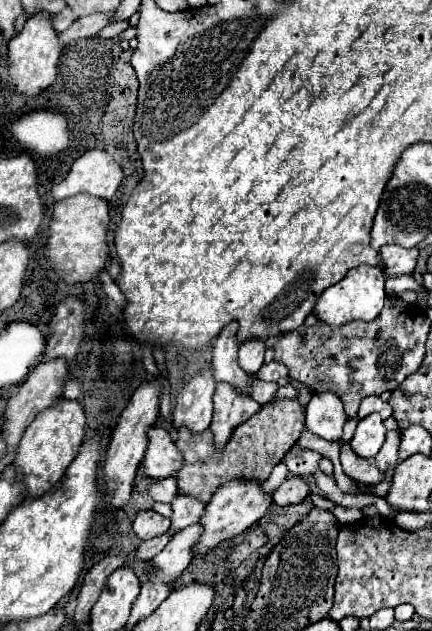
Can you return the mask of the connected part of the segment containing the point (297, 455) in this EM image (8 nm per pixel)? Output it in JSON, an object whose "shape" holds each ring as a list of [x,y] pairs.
{"shape":[[[294,445],[292,451],[288,451],[282,461],[286,463],[286,467],[290,469],[292,475],[310,477],[310,475],[314,475],[314,471],[318,471],[318,461],[320,459],[322,459],[322,455],[318,455],[316,451],[302,449],[302,447]]]}

